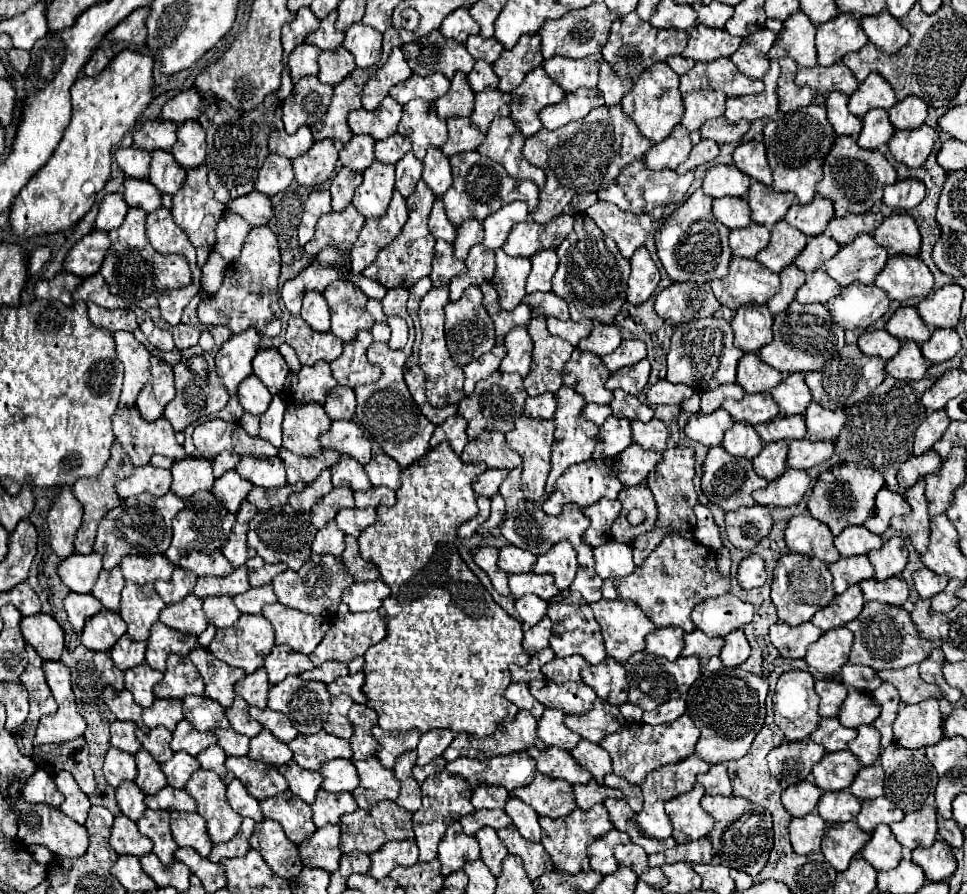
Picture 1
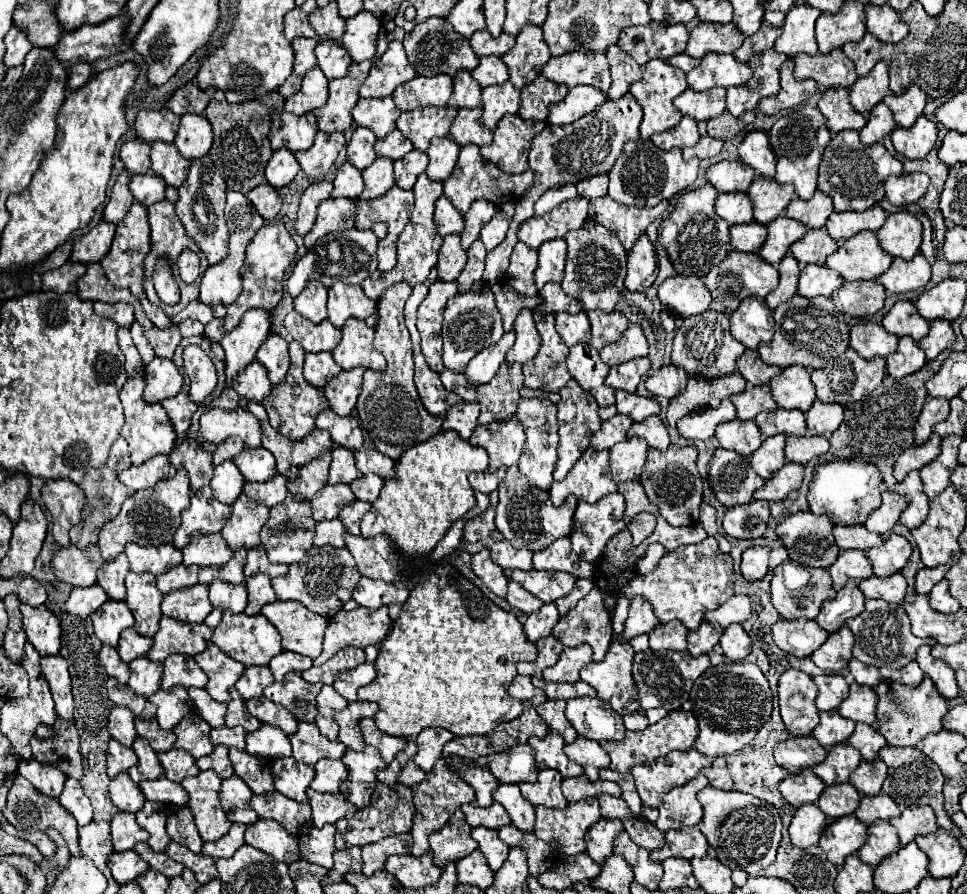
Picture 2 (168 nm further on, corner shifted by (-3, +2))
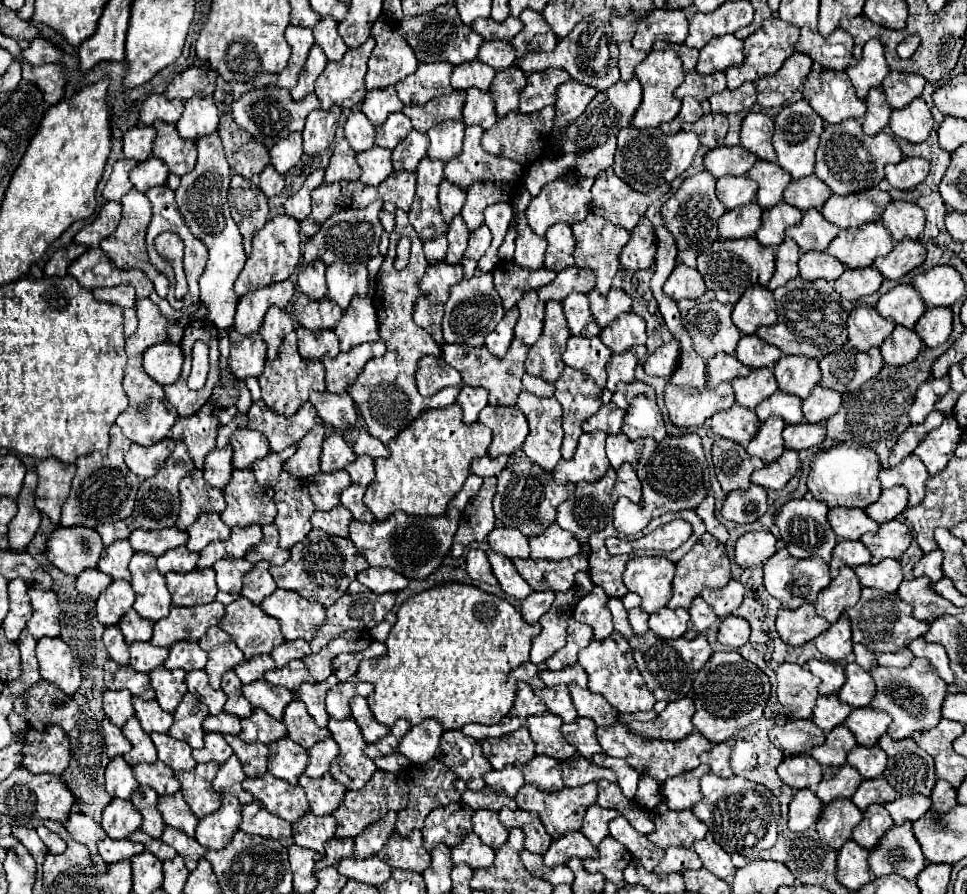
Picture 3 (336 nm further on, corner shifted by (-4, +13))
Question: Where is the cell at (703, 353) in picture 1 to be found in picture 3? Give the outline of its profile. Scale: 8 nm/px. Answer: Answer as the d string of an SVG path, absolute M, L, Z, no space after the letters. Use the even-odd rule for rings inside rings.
M716 300L696 304L688 312L686 330L694 340L696 352L704 360L712 358L718 352L734 354L742 334L734 326L730 314L732 314L732 306L720 304Z

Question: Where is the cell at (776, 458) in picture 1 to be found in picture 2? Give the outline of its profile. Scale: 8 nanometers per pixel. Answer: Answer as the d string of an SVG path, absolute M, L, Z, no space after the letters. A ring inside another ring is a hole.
M773 435L751 455L751 465L757 475L769 479L781 465L785 465L785 435Z

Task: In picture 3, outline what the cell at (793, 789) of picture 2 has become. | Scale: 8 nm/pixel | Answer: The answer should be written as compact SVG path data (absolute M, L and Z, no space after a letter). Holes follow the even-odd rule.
M796 754L778 764L778 776L794 790L814 788L822 780L822 766L810 754Z

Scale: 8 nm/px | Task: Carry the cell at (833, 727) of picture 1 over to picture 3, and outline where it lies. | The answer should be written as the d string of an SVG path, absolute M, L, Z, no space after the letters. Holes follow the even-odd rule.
M836 694L830 696L818 696L816 708L814 708L814 724L820 726L824 732L830 732L832 728L844 724L844 720L850 716L852 708L838 700Z

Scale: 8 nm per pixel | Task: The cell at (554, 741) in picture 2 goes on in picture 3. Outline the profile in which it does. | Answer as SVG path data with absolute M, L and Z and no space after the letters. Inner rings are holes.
M546 712L540 716L530 716L526 724L530 730L530 738L536 744L536 754L546 754L556 760L566 760L574 756L574 746L570 746L560 732L562 718Z

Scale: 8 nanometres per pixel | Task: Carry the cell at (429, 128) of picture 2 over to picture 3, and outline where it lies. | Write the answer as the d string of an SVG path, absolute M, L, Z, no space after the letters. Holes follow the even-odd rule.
M454 90L442 98L432 98L422 106L404 106L404 114L412 120L416 130L428 132L432 126L444 120L462 120L462 106L464 106L466 92Z

